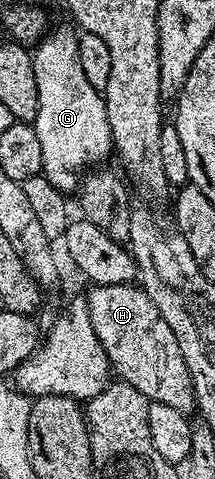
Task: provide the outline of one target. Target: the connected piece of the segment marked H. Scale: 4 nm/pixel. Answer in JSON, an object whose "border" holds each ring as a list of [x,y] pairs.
{"border":[[[94,284],[91,292],[84,296],[88,306],[88,314],[92,318],[92,330],[96,330],[96,338],[100,338],[100,346],[104,346],[106,357],[110,360],[111,369],[123,384],[136,386],[140,394],[147,396],[155,404],[172,406],[185,414],[195,411],[194,383],[190,377],[188,366],[184,362],[184,354],[180,354],[180,346],[176,342],[176,334],[172,334],[172,326],[164,322],[160,310],[148,298],[148,294],[140,286],[128,284]]]}

